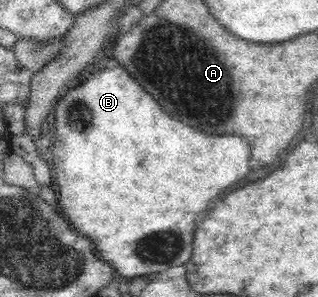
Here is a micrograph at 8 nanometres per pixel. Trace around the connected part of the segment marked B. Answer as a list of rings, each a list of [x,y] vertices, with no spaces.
[[[124,67],[102,68],[89,79],[65,88],[54,104],[51,119],[51,132],[56,139],[52,154],[59,206],[72,226],[88,236],[102,258],[126,278],[152,272],[162,277],[172,266],[186,264],[192,258],[196,214],[206,208],[218,190],[224,192],[250,172],[250,146],[244,138],[230,134],[210,136],[166,118],[156,100],[140,88]]]

